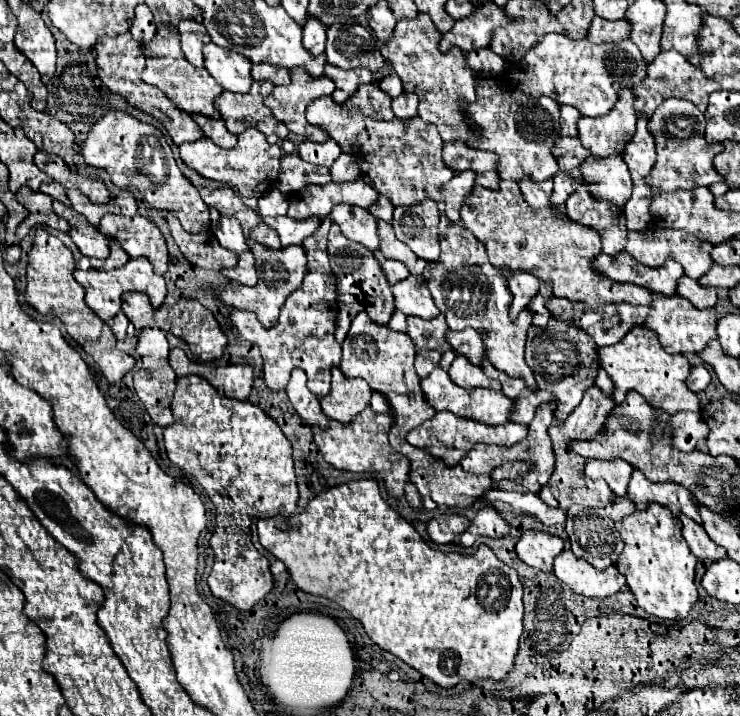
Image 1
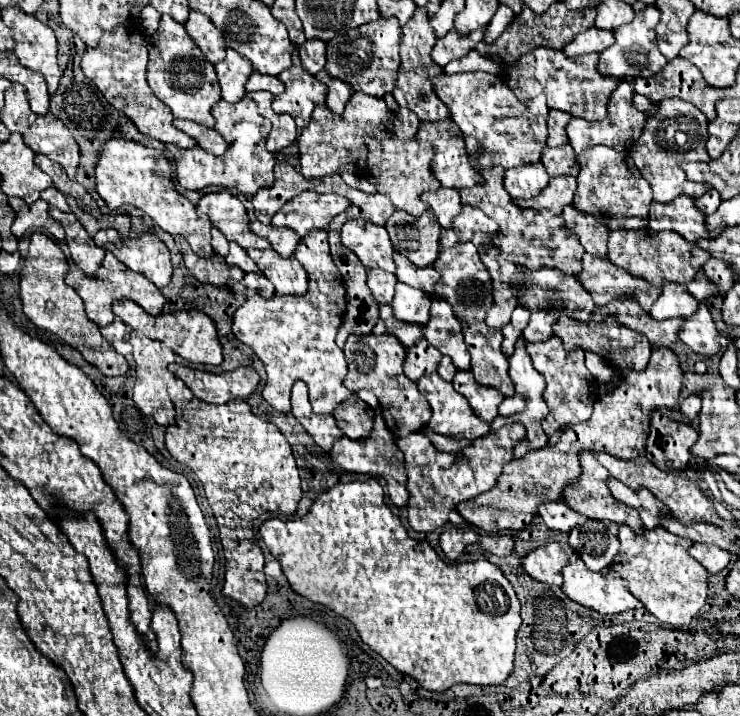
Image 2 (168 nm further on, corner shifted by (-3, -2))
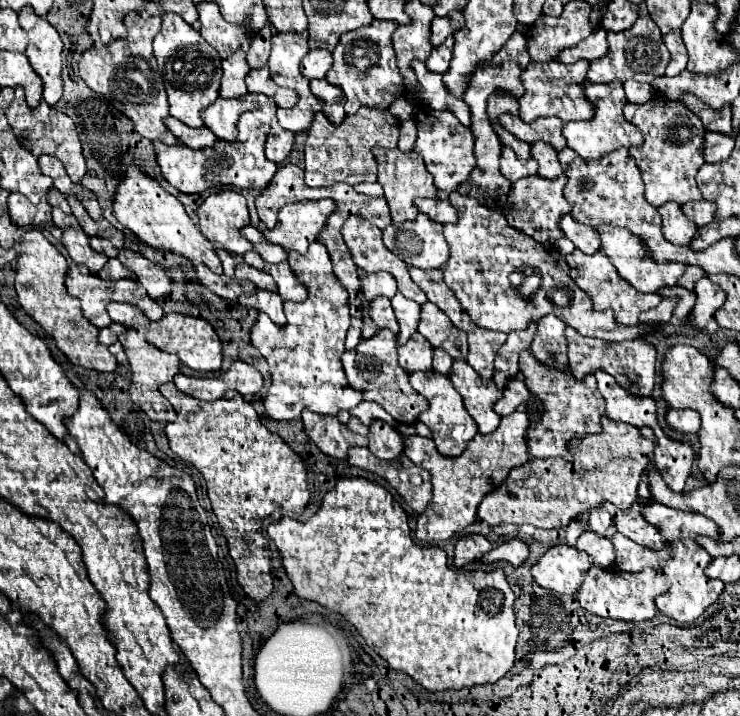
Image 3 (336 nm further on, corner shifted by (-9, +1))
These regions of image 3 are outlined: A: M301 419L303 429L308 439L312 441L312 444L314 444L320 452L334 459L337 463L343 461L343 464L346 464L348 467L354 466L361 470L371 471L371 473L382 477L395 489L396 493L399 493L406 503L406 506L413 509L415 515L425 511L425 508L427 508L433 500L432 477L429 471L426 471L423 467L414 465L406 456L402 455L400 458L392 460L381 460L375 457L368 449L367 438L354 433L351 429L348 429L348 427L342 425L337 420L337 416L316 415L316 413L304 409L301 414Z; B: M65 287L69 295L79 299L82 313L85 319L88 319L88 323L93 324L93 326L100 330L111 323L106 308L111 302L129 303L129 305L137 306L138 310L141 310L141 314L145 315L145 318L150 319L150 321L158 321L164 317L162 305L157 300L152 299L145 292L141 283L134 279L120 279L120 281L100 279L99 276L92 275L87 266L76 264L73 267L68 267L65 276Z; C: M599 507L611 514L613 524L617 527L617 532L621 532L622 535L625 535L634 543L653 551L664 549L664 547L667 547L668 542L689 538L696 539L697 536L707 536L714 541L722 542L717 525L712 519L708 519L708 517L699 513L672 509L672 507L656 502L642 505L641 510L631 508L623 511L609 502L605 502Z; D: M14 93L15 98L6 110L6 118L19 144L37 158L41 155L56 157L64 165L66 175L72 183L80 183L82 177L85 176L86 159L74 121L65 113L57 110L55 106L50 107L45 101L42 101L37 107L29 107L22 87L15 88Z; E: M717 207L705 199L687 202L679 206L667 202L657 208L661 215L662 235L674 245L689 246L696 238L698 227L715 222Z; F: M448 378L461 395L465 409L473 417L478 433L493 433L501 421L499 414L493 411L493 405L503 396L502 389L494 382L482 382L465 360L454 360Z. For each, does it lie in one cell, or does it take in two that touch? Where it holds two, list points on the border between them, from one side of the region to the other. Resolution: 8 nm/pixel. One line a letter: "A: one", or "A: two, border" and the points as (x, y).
A: two, border (366, 445), (352, 446), (347, 451), (346, 464)
B: one
C: two, border (640, 510), (641, 514), (668, 541)
D: one
E: two, border (681, 206), (682, 213), (697, 228)
F: one

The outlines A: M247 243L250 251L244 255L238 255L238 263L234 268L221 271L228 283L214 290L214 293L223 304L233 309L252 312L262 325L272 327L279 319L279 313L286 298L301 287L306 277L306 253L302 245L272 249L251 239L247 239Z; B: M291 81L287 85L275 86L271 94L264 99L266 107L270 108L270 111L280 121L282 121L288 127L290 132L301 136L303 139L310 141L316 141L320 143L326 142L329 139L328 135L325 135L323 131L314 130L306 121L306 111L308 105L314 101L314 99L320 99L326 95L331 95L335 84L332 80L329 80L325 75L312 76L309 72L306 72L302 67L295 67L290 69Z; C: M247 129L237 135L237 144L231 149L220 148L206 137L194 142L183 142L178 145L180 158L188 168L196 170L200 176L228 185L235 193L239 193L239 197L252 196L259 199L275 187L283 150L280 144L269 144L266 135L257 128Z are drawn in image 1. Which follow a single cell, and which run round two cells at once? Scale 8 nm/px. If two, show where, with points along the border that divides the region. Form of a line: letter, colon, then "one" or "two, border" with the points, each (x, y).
A: two, border (250, 250), (254, 257), (257, 281), (253, 286), (233, 280), (228, 282)
B: one
C: one

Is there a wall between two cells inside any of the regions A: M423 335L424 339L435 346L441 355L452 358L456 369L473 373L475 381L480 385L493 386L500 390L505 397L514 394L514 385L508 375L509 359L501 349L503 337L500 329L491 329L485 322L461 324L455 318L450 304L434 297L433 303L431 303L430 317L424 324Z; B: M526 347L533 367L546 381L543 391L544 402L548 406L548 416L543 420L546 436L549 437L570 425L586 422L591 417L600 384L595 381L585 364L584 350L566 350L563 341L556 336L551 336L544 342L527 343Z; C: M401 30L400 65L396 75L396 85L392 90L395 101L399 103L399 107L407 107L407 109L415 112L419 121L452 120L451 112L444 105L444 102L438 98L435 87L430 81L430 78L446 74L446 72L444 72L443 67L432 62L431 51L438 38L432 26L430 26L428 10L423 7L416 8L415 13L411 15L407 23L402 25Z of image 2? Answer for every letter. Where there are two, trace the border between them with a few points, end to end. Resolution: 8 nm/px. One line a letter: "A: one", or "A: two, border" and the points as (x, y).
A: two, border (461, 324), (463, 341), (470, 355), (470, 370)
B: one
C: one

